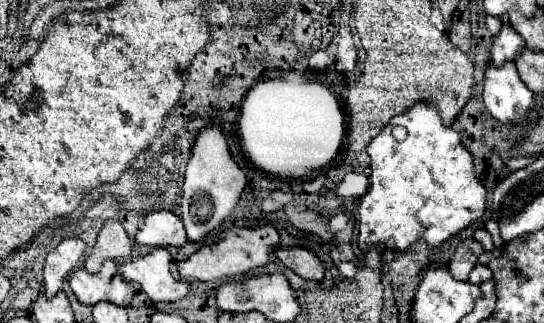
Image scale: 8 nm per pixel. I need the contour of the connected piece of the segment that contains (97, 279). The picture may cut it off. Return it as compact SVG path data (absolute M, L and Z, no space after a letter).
M104 261L98 273L88 273L86 269L76 269L70 277L70 289L82 305L94 307L100 301L116 303L118 307L130 307L134 289L118 273L116 261Z

